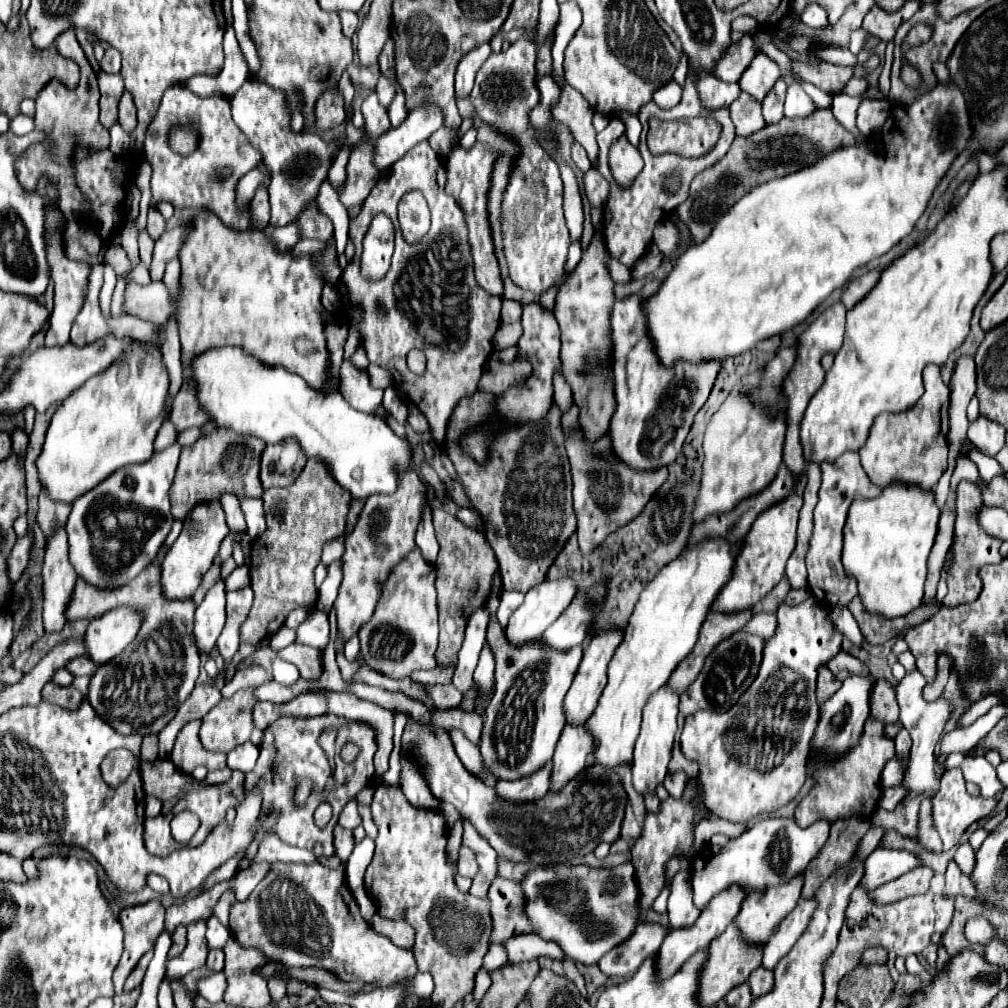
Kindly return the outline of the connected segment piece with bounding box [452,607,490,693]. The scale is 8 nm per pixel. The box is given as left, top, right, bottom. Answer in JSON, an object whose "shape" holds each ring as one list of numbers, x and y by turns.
{"shape":[[480,607,478,611,474,611,474,615,470,615,470,623,466,627,466,637,464,637,464,645,458,653,458,663,456,663,456,673,452,683,456,685,456,689,460,689,462,693,466,693,466,689,472,685,472,673,476,669,478,663,478,655,484,647,486,641,486,627,488,627,488,611,484,607]]}

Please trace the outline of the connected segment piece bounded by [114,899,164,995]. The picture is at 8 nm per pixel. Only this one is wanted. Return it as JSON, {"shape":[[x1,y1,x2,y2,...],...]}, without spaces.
{"shape":[[152,899,142,905,126,907,118,913,124,929,124,953,114,971,114,991,122,993,126,977,132,973,140,957,154,949,158,935,164,931,164,907,160,901]]}

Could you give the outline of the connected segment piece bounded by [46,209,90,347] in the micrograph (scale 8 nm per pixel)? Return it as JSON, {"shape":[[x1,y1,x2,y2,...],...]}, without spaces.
{"shape":[[48,211,48,219,46,219,46,243,48,243,48,263,52,269,52,281,54,281,54,311,50,317,50,329,46,333,46,347,54,347,54,345,66,345,70,341,70,327,78,315,78,311,82,309,82,303,86,299,86,283,88,283,88,275,90,275,90,265,88,263,76,263,70,261,64,251,62,251,62,243,60,243,60,227,62,227,62,213,58,211]]}

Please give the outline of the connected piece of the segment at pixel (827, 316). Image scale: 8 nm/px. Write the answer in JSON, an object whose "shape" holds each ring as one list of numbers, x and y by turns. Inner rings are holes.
{"shape":[[838,301,832,307,828,307,824,313,820,313,820,317,796,339,796,349,798,349,796,351,796,361,794,361,794,367,790,369,790,373,786,375,784,385,782,385,784,395,788,399,788,431,786,431,786,445,784,445,784,463,790,467,790,471,796,477,806,469,806,459,802,455,798,427,800,427,800,421,804,417,804,411,806,411,806,405,808,405,810,397,824,383,826,371,820,365,820,357,826,355,826,353,836,353,842,347,844,323,846,323,846,307]]}

